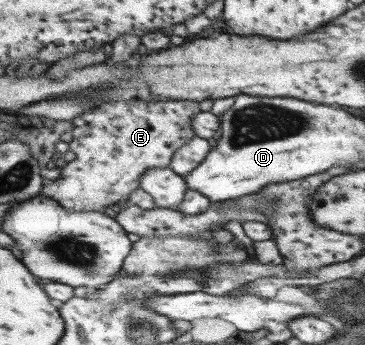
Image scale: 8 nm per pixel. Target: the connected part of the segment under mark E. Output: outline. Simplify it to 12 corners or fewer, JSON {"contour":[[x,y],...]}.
{"contour":[[101,103],[39,193],[69,212],[127,203],[195,137],[199,103]]}

